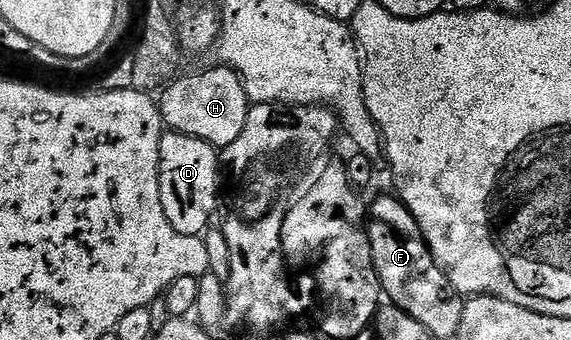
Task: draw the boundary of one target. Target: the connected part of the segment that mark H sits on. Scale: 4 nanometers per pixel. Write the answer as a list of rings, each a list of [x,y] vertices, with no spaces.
[[[214,64],[211,70],[202,70],[199,74],[188,75],[187,78],[182,77],[175,77],[157,99],[163,123],[173,133],[204,140],[215,148],[232,144],[232,140],[236,140],[236,136],[244,132],[244,120],[248,120],[252,105],[250,97],[244,92],[241,76],[228,66]]]

